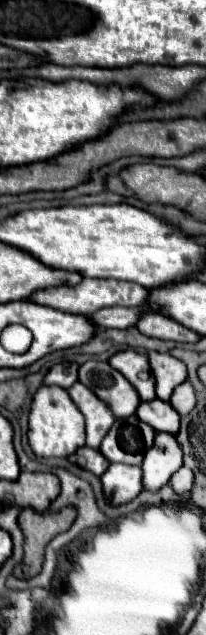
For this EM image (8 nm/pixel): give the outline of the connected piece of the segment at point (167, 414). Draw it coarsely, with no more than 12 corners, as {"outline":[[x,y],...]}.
{"outline":[[160,398],[140,402],[138,418],[154,430],[178,432],[180,414]]}

